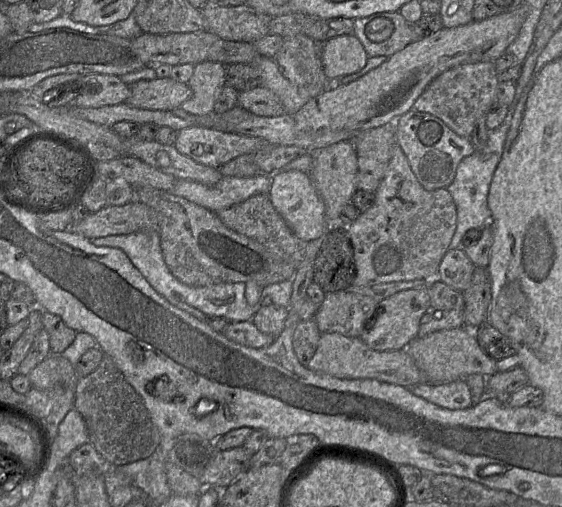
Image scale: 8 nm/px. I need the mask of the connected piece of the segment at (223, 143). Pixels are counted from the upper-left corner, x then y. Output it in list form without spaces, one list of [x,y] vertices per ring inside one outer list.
[[[201,126],[177,131],[174,143],[180,154],[199,164],[217,169],[240,155],[255,153],[269,145],[260,138]]]

